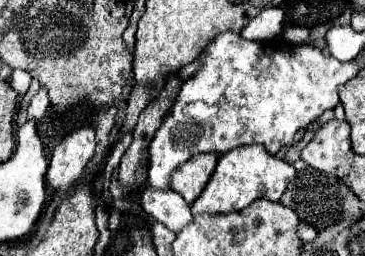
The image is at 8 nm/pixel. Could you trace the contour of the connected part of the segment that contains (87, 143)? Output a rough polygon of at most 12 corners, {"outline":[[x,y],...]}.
{"outline":[[92,127],[66,135],[52,151],[46,181],[68,191],[94,155]]}

